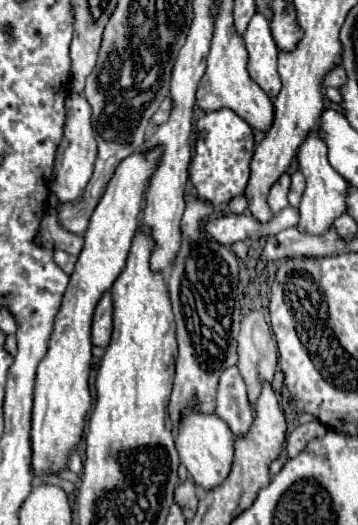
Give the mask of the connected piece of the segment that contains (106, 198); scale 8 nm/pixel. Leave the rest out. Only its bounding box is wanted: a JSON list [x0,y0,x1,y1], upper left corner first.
[31,149,161,473]

